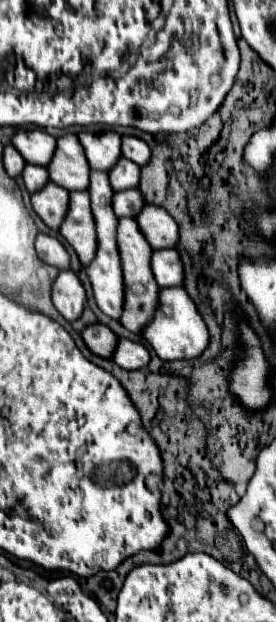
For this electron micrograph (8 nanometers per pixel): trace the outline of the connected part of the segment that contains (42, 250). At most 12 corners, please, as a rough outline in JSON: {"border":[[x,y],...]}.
{"border":[[39,233],[39,259],[57,269],[69,267],[69,255],[55,237]]}

